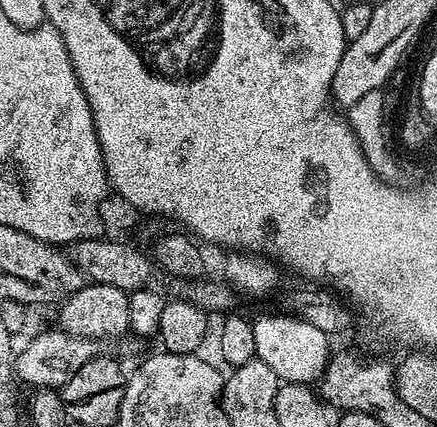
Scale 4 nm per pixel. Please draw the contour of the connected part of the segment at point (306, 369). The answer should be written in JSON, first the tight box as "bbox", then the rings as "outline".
{"bbox":[252,314,332,384],"outline":[[[277,314],[262,315],[253,320],[252,334],[256,336],[256,358],[264,361],[264,365],[268,365],[268,369],[272,369],[272,373],[276,373],[282,383],[317,384],[326,372],[326,362],[332,354],[331,336],[292,314]]]}

